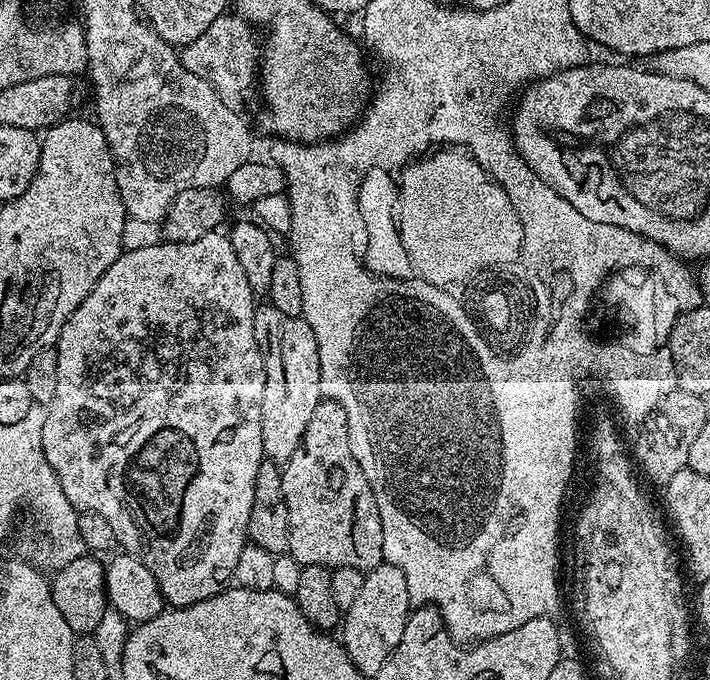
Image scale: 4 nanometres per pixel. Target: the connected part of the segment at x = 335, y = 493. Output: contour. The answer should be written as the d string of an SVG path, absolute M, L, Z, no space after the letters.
M327 398L321 399L320 405L310 414L310 426L306 426L306 434L294 450L294 454L283 465L282 494L286 498L286 510L290 514L290 542L288 552L301 566L326 566L341 568L354 566L365 574L371 568L385 563L382 550L382 518L378 514L378 502L374 498L374 490L362 474L362 466L358 466L358 458L354 458L354 450L350 450L350 434L346 410L338 402Z

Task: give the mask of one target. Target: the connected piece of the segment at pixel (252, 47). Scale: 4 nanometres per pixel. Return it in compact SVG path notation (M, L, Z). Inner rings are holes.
M225 14L214 18L214 22L210 22L209 28L203 32L199 38L194 38L194 42L183 45L179 49L178 55L182 66L186 66L186 70L190 70L190 74L198 74L198 78L202 78L206 82L210 82L218 95L230 106L241 106L252 96L252 91L258 88L258 65L262 60L262 48L258 43L258 36L254 33L253 25L247 20L243 20L239 14Z

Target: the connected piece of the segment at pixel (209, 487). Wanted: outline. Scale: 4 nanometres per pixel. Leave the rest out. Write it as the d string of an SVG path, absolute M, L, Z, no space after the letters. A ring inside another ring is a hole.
M217 230L206 234L202 238L198 238L198 242L178 242L177 244L161 242L154 246L145 246L142 250L121 251L119 258L106 270L106 274L102 274L102 278L98 278L94 290L90 290L90 294L86 294L82 306L78 306L74 310L74 314L70 314L70 318L66 318L66 326L62 326L60 336L54 345L58 354L58 387L54 393L54 398L46 406L48 413L46 414L46 422L43 423L42 447L46 459L51 469L54 470L54 474L57 475L58 482L62 486L62 494L66 494L66 498L70 498L72 505L80 512L93 511L96 514L102 514L110 522L111 529L116 535L117 545L127 555L138 558L146 566L146 570L150 570L150 574L154 574L154 578L158 582L158 590L162 590L164 595L165 605L174 608L194 606L194 602L202 602L206 598L224 591L226 585L232 580L232 571L238 562L238 554L242 554L248 540L250 506L254 502L254 482L258 474L258 466L266 459L262 446L262 390L266 386L266 374L264 373L264 356L260 353L260 344L254 338L254 314L257 305L252 304L252 300L254 301L254 293L250 290L250 282L246 282L246 273L234 255L234 246L230 246L228 237L223 231Z

